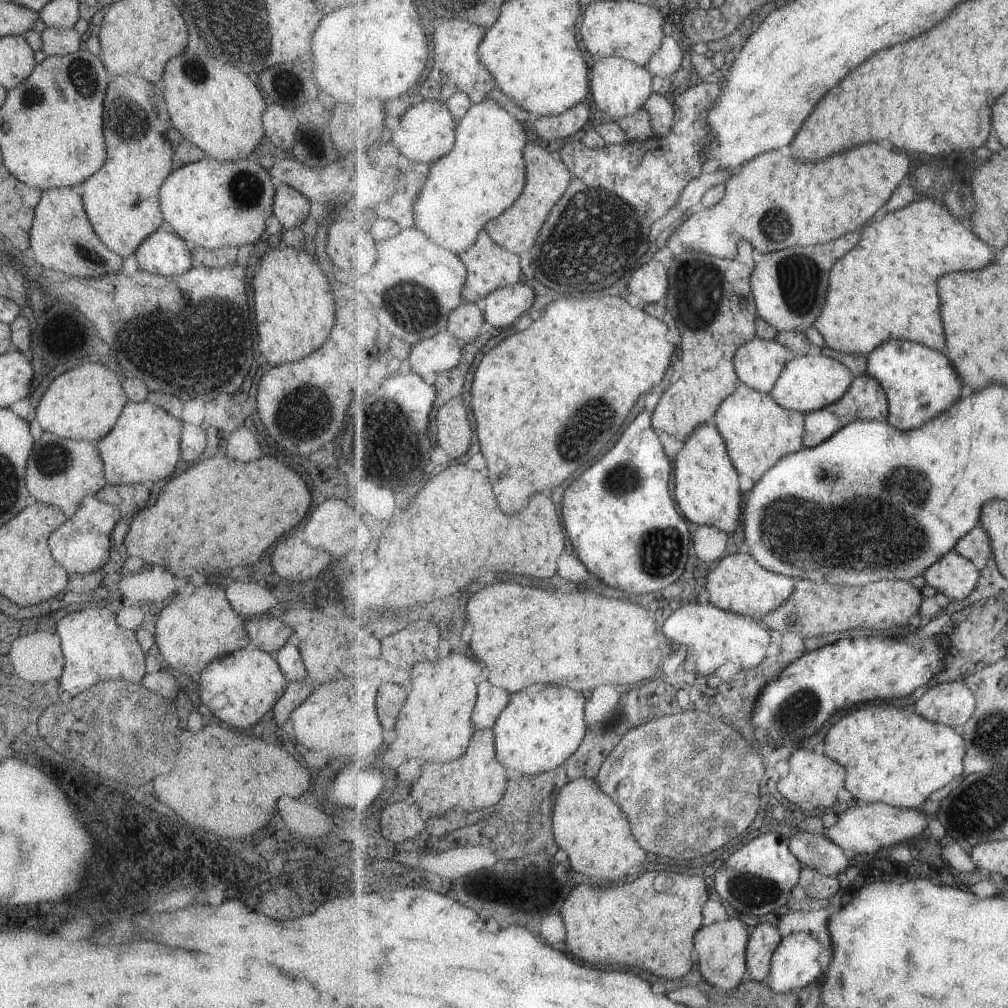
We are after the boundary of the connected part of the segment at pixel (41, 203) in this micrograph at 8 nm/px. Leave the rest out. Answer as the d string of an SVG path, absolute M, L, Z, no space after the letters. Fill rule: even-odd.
M72 187L42 191L40 199L35 205L34 219L29 229L29 246L34 256L32 263L39 264L43 269L59 270L68 277L73 276L78 279L101 278L107 272L117 272L121 268L121 260L123 259L118 254L111 252L94 233L88 221L88 216L85 214L79 191L77 188Z

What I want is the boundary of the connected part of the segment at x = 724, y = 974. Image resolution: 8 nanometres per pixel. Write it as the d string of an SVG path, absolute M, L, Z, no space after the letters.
M727 919L705 925L696 934L696 949L698 952L698 968L701 969L704 979L722 988L723 991L733 990L745 978L748 972L747 949L751 938L752 928L739 919Z

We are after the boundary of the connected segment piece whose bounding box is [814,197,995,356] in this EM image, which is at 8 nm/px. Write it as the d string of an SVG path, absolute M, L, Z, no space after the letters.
M932 197L915 200L908 207L891 212L883 222L867 228L861 244L833 266L827 302L814 326L825 337L826 346L847 354L867 356L893 339L915 341L943 351L947 344L941 318L939 278L953 270L985 268L993 258L993 250L957 220L946 205Z

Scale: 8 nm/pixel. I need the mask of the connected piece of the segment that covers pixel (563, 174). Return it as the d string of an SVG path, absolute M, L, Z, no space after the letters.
M529 143L525 147L524 157L528 166L528 181L524 193L509 210L489 222L485 229L499 246L513 251L516 255L527 257L527 252L535 246L535 240L537 240L549 212L559 202L559 198L567 192L572 181L572 174L563 160L557 160L553 151L548 150L547 147L543 148L543 146Z

